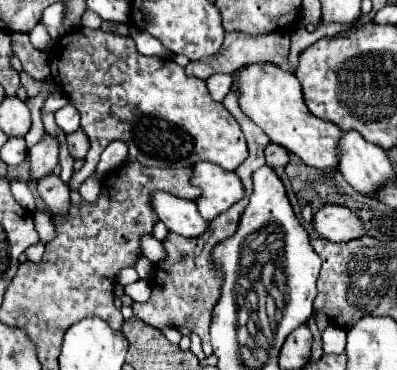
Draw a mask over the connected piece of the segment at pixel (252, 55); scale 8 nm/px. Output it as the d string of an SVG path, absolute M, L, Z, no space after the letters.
M226 33L224 45L220 47L220 51L212 57L206 57L202 61L192 61L186 65L186 75L188 77L198 77L198 79L208 79L214 73L226 73L226 75L234 75L236 71L240 71L244 65L252 65L252 63L274 63L278 67L286 65L288 59L288 49L290 49L290 35L288 33L270 33L270 35L246 35L246 33Z

